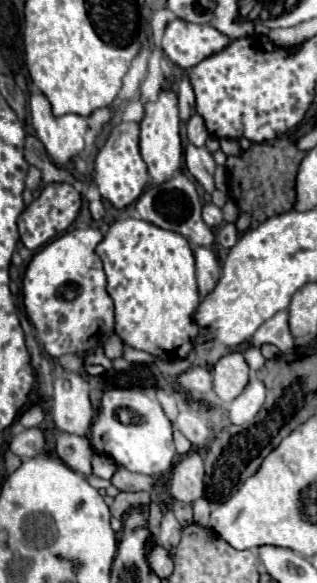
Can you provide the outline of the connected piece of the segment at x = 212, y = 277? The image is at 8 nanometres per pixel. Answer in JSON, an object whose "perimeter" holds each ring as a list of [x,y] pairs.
{"perimeter":[[[198,248],[194,250],[196,254],[196,276],[198,276],[198,290],[200,296],[204,298],[214,290],[214,286],[220,280],[220,266],[210,248]]]}

